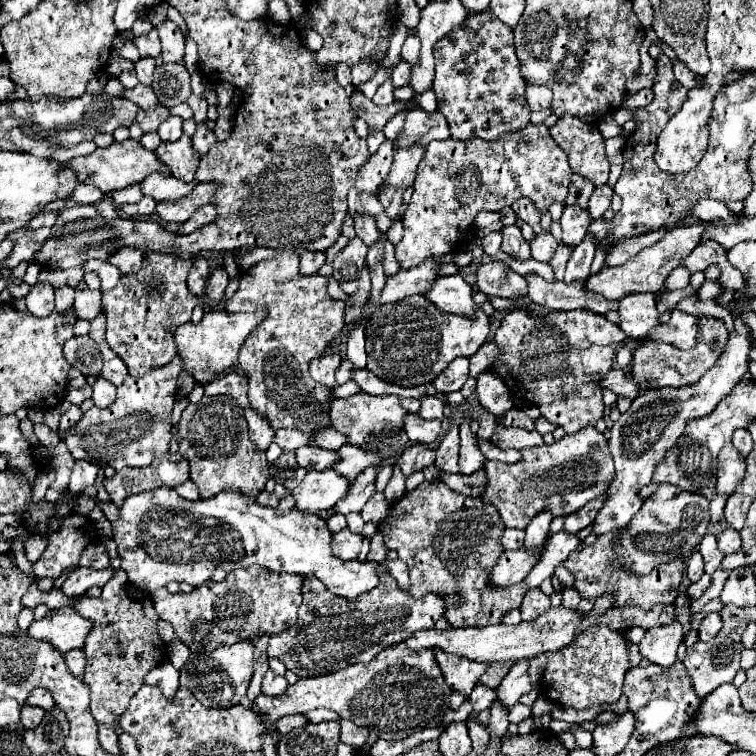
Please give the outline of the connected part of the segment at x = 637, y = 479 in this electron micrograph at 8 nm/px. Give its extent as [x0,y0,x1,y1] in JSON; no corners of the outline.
[593,317,751,535]

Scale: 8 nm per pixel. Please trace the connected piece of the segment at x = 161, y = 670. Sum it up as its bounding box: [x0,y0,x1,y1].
[143,667,179,699]

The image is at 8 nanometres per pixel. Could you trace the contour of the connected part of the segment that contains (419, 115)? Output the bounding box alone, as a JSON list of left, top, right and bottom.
[393,109,449,147]

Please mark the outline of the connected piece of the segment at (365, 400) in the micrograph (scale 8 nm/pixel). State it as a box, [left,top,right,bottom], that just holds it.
[331,393,409,459]

